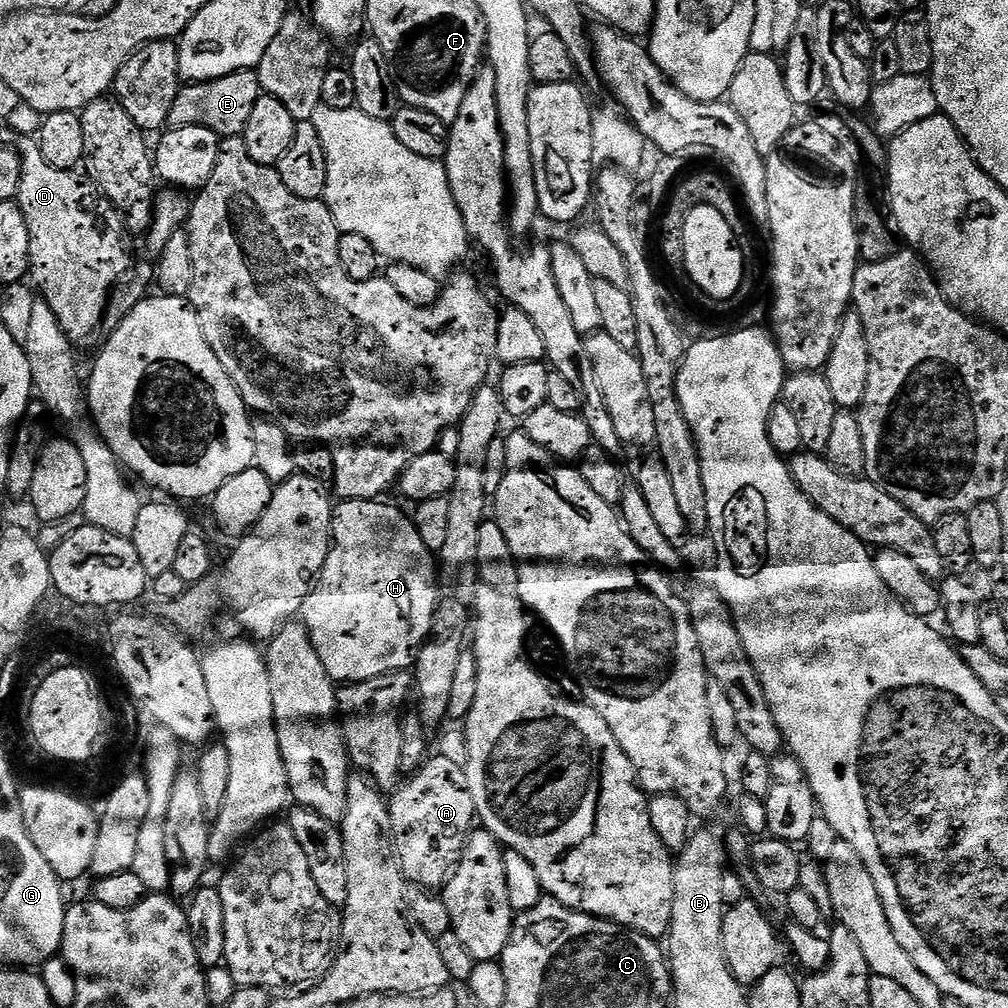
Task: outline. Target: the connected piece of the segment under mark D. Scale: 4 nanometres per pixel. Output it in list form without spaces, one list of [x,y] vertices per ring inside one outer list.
[[[17,139],[14,147],[22,158],[22,186],[18,203],[22,214],[25,215],[26,227],[30,234],[28,276],[35,291],[50,306],[50,310],[54,310],[69,340],[73,345],[80,346],[83,340],[88,340],[96,331],[101,331],[104,312],[108,308],[112,293],[129,275],[128,252],[124,249],[126,224],[119,215],[112,214],[108,224],[100,228],[100,216],[96,213],[98,189],[96,183],[87,174],[80,173],[79,176],[79,171],[50,166],[50,162],[42,158],[42,150],[35,139]]]

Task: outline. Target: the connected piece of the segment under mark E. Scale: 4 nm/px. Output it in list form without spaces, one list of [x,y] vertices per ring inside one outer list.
[[[252,70],[226,74],[217,80],[188,82],[181,87],[178,98],[174,98],[174,110],[170,110],[168,123],[173,128],[181,128],[182,126],[212,128],[216,131],[217,136],[221,138],[226,136],[243,136],[246,126],[250,122],[250,114],[254,114],[254,106],[260,101],[261,95],[260,77]]]

